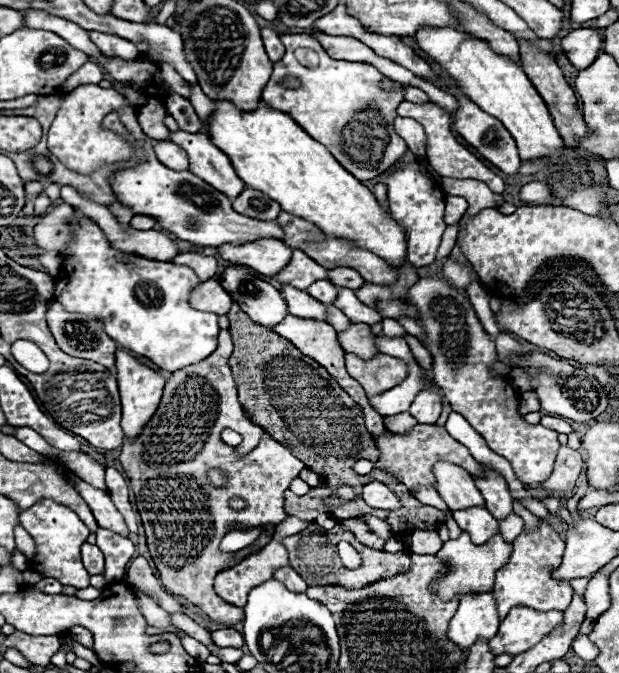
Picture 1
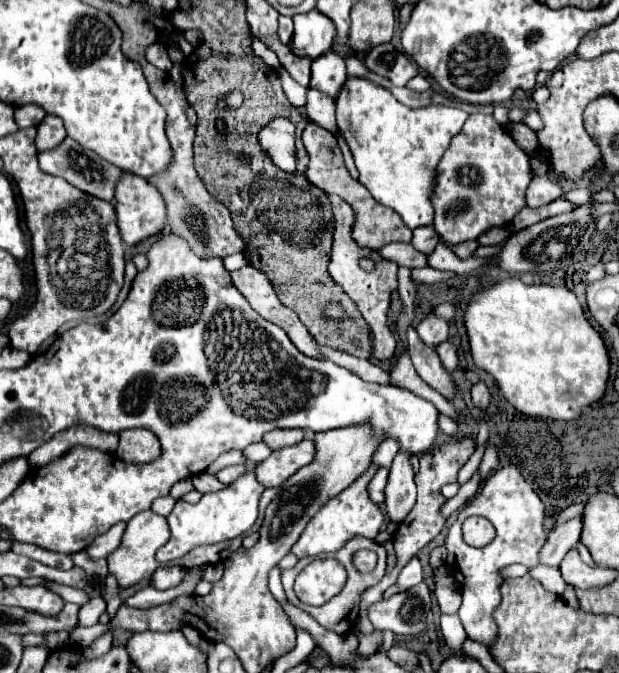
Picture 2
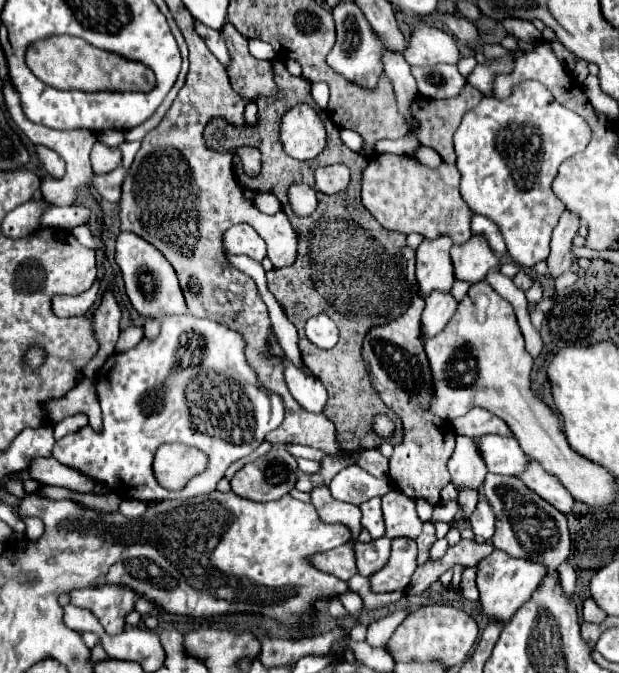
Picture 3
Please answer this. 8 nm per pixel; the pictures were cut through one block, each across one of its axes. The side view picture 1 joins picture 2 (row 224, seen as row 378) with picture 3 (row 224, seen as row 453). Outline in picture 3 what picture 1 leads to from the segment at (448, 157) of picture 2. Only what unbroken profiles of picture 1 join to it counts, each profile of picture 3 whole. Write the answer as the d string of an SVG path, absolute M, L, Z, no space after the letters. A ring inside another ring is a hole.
M540 82L518 84L514 94L506 100L482 98L482 102L462 118L454 134L454 150L458 154L456 166L462 174L460 194L472 212L482 214L498 224L508 254L514 262L526 264L524 268L530 268L530 264L548 258L552 230L566 210L562 200L552 192L552 182L556 178L558 166L572 154L582 152L588 142L588 124L576 112L554 102L552 94Z

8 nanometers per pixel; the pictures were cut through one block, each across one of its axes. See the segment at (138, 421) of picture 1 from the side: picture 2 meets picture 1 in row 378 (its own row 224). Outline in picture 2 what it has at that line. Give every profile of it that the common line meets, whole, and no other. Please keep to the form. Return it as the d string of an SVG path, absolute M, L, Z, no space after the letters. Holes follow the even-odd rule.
M124 174L116 186L116 216L118 216L118 228L122 234L122 240L130 246L164 232L166 228L166 206L160 196L160 192L146 180L134 174Z

